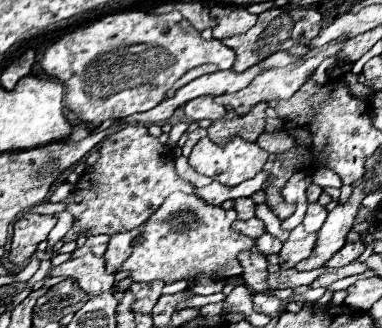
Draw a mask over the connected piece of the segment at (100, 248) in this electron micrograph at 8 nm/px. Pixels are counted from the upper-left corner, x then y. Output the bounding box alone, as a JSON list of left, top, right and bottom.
[74,235,110,257]

